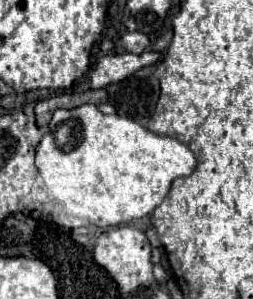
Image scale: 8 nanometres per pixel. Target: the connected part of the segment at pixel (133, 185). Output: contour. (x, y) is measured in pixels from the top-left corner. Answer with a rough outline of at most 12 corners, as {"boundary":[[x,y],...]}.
{"boundary":[[94,104],[36,146],[50,198],[110,228],[152,214],[188,146]]}

